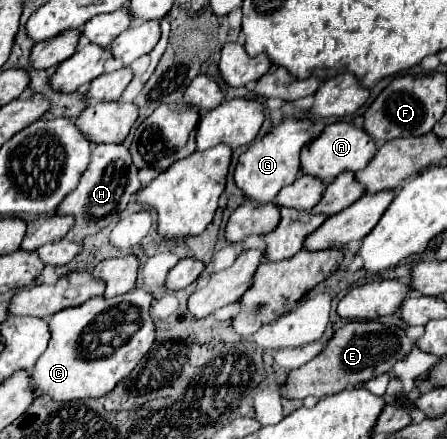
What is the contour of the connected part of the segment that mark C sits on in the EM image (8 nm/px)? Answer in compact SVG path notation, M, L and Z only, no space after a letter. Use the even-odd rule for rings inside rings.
M133 288L131 292L115 298L91 298L83 302L83 306L73 306L61 310L51 316L49 320L49 346L43 356L37 360L35 368L31 370L31 390L39 396L47 396L53 402L69 402L69 400L83 400L83 398L101 398L111 392L123 378L131 374L131 370L139 364L139 360L149 352L155 326L149 316L149 304L153 296L143 288ZM117 330L123 330L117 334ZM83 334L107 334L119 336L125 340L115 352L107 358L87 360L81 354L81 336Z

